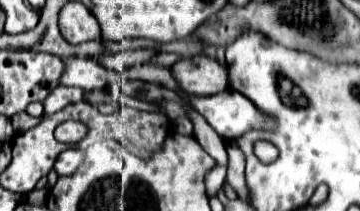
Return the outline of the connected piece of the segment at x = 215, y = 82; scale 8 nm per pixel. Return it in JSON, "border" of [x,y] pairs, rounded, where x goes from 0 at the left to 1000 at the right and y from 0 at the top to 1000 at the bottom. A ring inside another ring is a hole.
{"border":[[[575,261],[514,270],[481,308],[481,365],[531,450],[603,450],[636,422],[631,318]]]}

